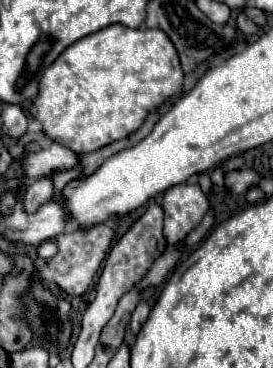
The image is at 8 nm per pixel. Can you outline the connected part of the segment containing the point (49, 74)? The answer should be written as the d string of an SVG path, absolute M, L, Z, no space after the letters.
M117 23L69 45L43 71L39 93L33 99L29 113L43 125L43 131L51 141L57 139L59 145L75 151L77 155L85 155L137 131L151 109L161 107L165 99L181 93L181 89L183 69L167 35L155 29L129 29Z

